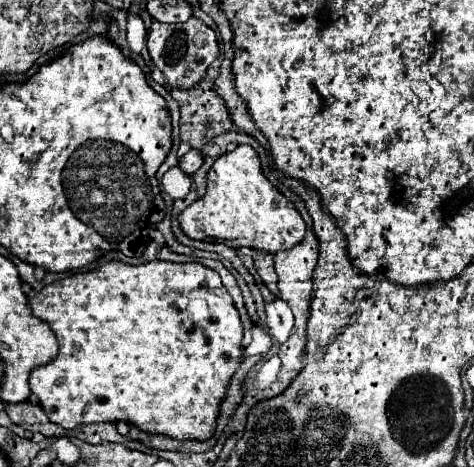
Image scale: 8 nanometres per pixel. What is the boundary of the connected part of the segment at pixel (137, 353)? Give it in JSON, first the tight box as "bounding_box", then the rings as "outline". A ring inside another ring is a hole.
{"bounding_box":[30,261,244,441],"outline":[[[110,261],[110,263],[102,265],[100,269],[88,271],[88,273],[74,273],[66,279],[50,283],[36,297],[30,299],[30,307],[32,307],[32,313],[40,321],[50,325],[50,329],[54,331],[54,335],[60,341],[58,357],[44,367],[36,367],[30,375],[30,389],[34,395],[38,395],[40,405],[52,423],[56,423],[64,429],[74,429],[76,425],[90,425],[90,423],[102,423],[102,421],[108,421],[108,423],[126,421],[128,425],[134,425],[140,431],[146,431],[152,435],[166,435],[166,437],[180,439],[180,441],[188,441],[188,439],[206,441],[214,435],[220,403],[226,397],[226,389],[230,385],[232,375],[236,373],[236,369],[240,367],[240,363],[244,359],[244,347],[242,347],[244,329],[240,323],[240,315],[238,315],[238,309],[232,305],[232,297],[224,289],[220,275],[216,271],[212,271],[200,263],[152,261],[152,263],[144,263],[144,265],[126,265],[122,261]]]}

